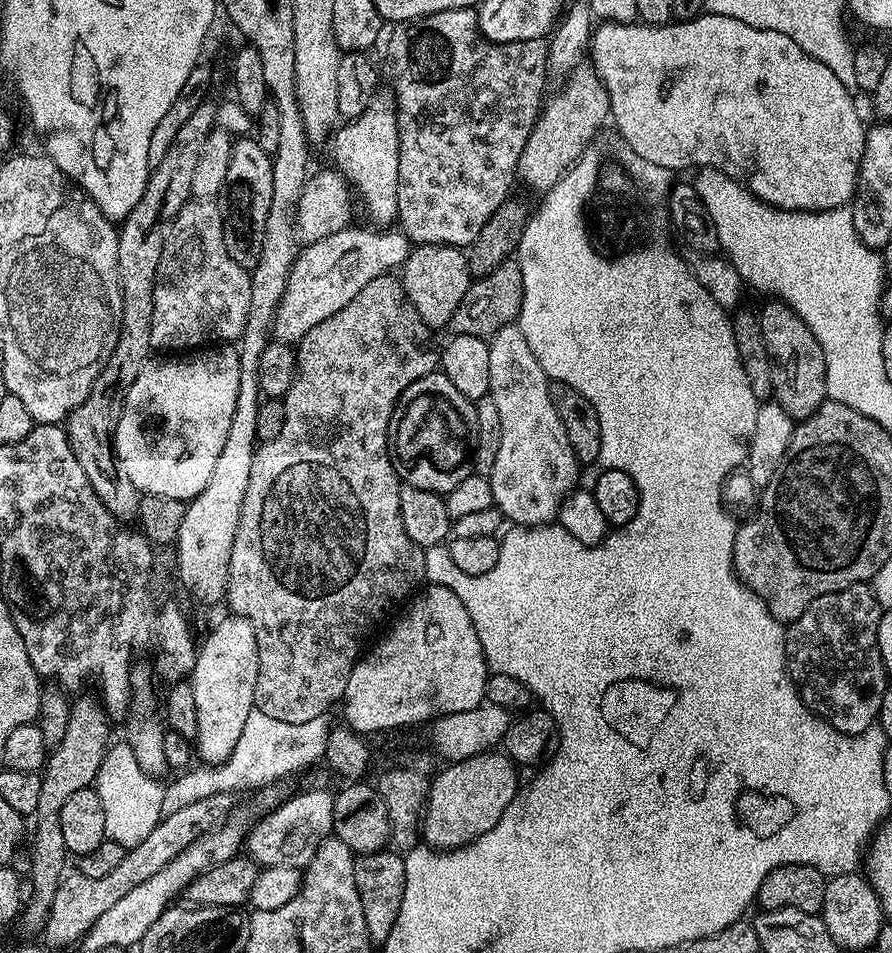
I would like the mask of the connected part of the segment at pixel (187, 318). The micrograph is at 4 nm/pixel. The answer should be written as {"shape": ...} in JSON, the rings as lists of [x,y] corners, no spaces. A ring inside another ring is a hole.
{"shape":[[[193,198],[181,208],[176,217],[172,219],[172,227],[169,228],[167,236],[164,238],[164,249],[162,258],[158,262],[156,271],[156,285],[154,286],[154,304],[152,306],[152,329],[150,330],[150,342],[153,349],[160,348],[184,348],[180,350],[196,350],[201,346],[208,346],[211,340],[224,340],[220,342],[236,342],[244,333],[246,318],[250,310],[250,286],[252,278],[249,269],[243,268],[234,258],[230,258],[230,250],[226,250],[226,238],[224,237],[224,219],[220,217],[220,209],[211,199]]]}

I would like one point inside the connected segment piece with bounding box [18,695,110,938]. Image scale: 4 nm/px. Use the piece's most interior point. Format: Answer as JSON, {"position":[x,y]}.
{"position":[73,765]}

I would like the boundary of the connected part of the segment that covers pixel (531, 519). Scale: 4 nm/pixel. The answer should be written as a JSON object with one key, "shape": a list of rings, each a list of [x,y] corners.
{"shape":[[[513,322],[502,326],[488,340],[490,350],[490,395],[498,405],[498,414],[502,418],[502,442],[498,446],[498,458],[494,461],[491,474],[492,503],[499,508],[505,521],[516,526],[535,526],[546,524],[557,519],[560,503],[577,487],[576,475],[582,471],[574,454],[574,446],[570,446],[570,438],[566,438],[566,426],[562,426],[562,418],[558,418],[558,410],[554,410],[554,402],[550,398],[548,376],[542,370],[538,358],[530,351],[526,337],[522,335],[519,323]]]}

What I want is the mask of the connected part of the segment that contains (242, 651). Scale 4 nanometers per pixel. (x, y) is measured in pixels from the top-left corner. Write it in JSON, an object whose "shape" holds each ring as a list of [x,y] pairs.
{"shape":[[[228,614],[221,624],[213,626],[204,645],[199,645],[196,665],[190,677],[194,690],[194,710],[198,714],[194,752],[205,765],[216,765],[230,758],[242,735],[246,718],[254,709],[259,677],[260,659],[254,626],[250,626],[245,616]]]}

